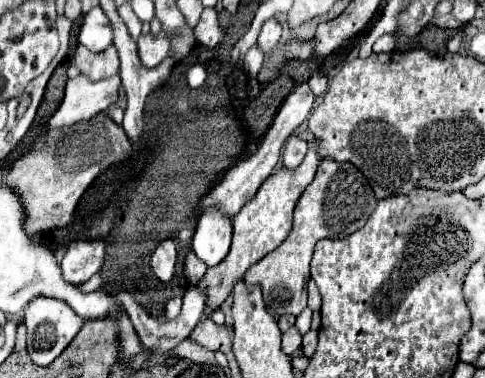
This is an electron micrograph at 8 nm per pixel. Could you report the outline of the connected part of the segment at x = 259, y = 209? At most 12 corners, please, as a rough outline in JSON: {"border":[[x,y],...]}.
{"border":[[321,156],[273,172],[233,220],[227,258],[199,288],[209,318],[251,264],[289,236]]}

